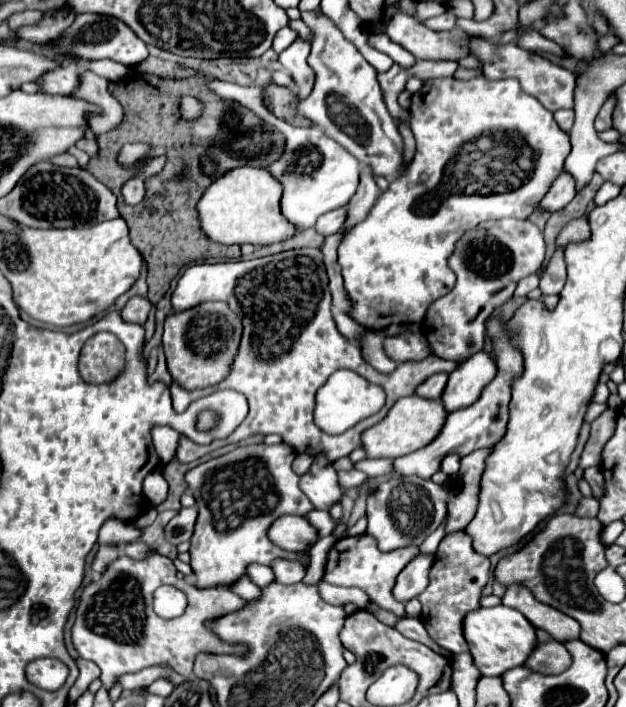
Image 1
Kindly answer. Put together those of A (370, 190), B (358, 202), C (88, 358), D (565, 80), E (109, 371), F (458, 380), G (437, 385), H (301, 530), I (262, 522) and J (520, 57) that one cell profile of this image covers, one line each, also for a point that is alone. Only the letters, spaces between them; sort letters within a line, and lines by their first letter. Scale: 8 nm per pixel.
A B
C E
D J
F
G
H
I

